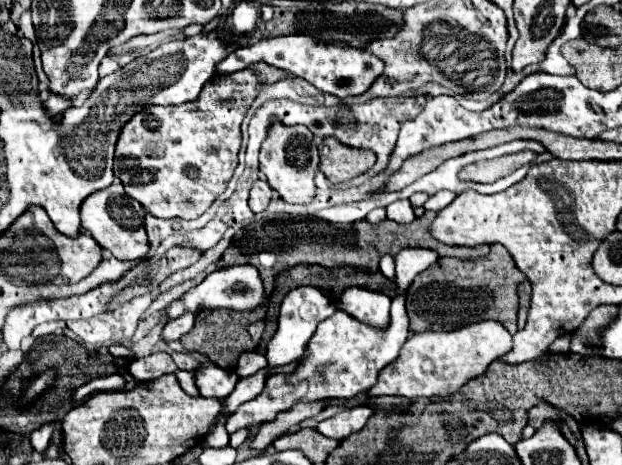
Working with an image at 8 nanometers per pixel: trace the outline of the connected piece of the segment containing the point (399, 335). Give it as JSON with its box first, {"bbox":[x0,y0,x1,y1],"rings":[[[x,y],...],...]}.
{"bbox":[228,249,438,433],"rings":[[[402,249],[394,259],[396,297],[392,299],[390,327],[386,331],[378,331],[356,321],[344,311],[336,311],[330,319],[318,325],[318,331],[312,335],[304,357],[298,361],[292,373],[272,373],[266,381],[264,391],[256,399],[242,403],[242,407],[238,407],[238,411],[228,417],[228,433],[274,421],[278,413],[292,409],[300,401],[310,403],[332,397],[350,399],[362,391],[368,391],[376,383],[378,373],[398,357],[402,345],[410,337],[408,315],[404,307],[406,287],[412,284],[416,275],[438,261],[438,253],[432,249]]]}

